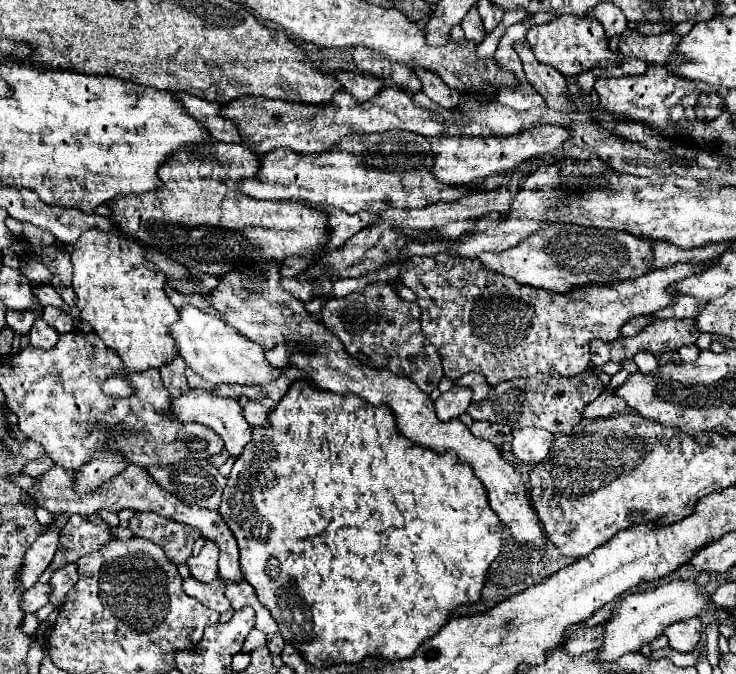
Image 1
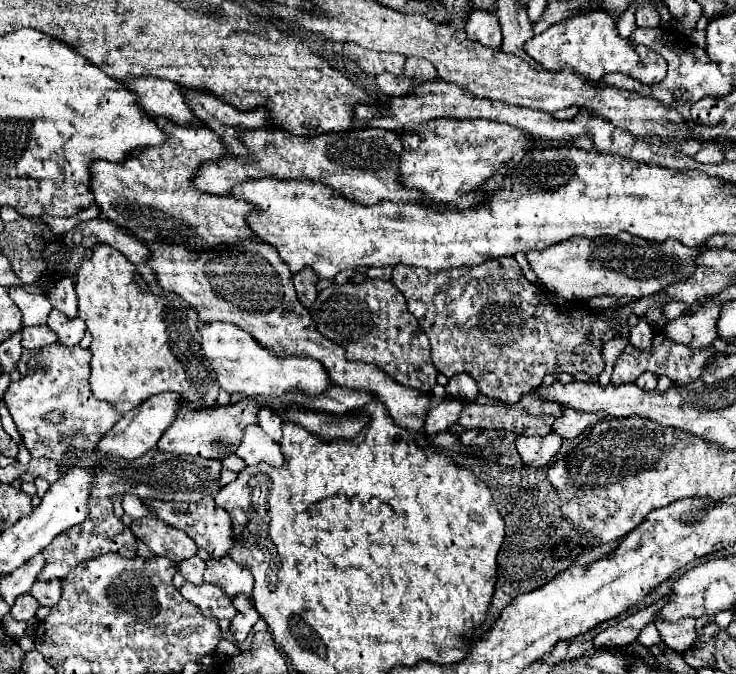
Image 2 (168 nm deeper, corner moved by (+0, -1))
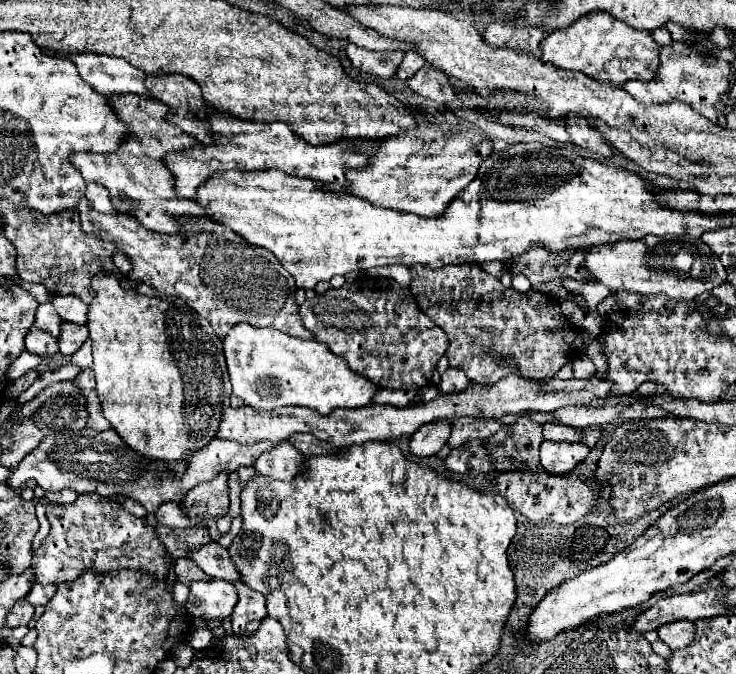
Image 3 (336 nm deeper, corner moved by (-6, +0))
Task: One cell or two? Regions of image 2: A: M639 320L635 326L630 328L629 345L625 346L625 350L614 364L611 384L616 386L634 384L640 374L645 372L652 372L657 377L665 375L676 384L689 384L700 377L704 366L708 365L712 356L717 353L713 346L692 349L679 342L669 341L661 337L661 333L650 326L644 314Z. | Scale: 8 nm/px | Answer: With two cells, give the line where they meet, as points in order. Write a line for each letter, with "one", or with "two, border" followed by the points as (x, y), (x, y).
A: two, border (657, 331), (653, 335), (650, 348), (641, 349), (629, 345)

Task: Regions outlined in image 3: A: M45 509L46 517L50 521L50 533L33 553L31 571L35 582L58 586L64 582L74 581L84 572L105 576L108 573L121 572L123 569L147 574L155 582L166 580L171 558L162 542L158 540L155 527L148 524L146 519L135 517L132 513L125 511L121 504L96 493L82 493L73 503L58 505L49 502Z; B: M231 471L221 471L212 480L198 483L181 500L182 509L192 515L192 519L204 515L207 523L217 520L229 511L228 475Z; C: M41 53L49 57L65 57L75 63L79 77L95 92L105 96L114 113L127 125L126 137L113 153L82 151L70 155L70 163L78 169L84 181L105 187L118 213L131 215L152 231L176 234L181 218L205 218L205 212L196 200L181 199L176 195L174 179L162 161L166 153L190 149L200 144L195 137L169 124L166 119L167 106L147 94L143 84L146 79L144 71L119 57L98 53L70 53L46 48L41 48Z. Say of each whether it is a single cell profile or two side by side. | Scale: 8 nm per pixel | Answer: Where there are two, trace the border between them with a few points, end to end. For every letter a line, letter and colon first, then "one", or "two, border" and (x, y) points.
A: one
B: one
C: two, border (147, 95), (124, 92), (111, 93), (105, 96)

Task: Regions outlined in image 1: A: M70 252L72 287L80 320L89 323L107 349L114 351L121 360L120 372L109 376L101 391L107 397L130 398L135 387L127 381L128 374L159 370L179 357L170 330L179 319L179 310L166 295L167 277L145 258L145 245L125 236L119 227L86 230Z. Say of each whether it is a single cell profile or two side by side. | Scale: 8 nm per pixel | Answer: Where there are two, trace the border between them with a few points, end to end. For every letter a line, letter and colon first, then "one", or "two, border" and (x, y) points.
A: one

